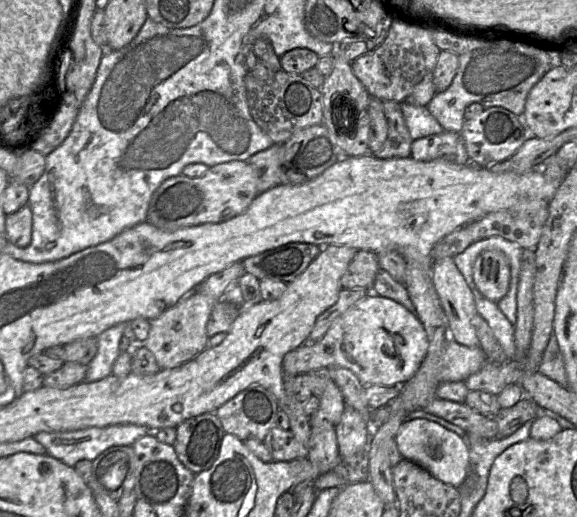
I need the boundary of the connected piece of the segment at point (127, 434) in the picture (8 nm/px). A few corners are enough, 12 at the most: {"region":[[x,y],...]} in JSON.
{"region":[[133,424],[39,432],[35,440],[68,466],[152,433]]}

